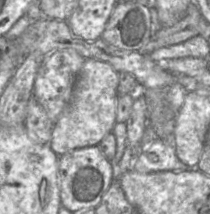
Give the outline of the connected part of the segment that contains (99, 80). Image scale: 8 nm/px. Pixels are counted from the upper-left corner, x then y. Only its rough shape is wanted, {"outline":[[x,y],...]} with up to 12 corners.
{"outline":[[87,58],[50,148],[98,146],[116,124],[118,72]]}

